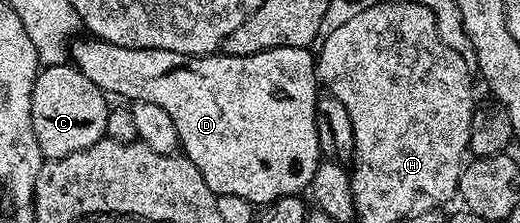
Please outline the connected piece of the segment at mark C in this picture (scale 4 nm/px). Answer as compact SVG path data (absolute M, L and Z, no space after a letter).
M72 64L44 67L38 73L31 92L31 124L35 132L35 140L39 140L39 148L46 159L71 156L71 152L79 152L83 148L91 148L99 139L105 137L107 116L111 109L110 99L104 90L100 90L83 72L79 72Z

